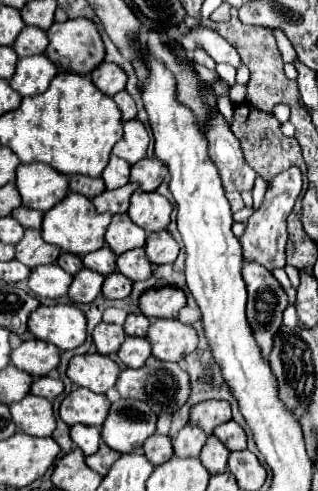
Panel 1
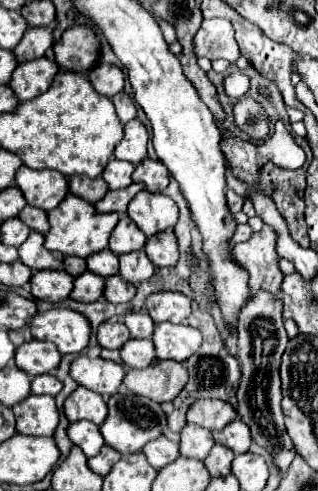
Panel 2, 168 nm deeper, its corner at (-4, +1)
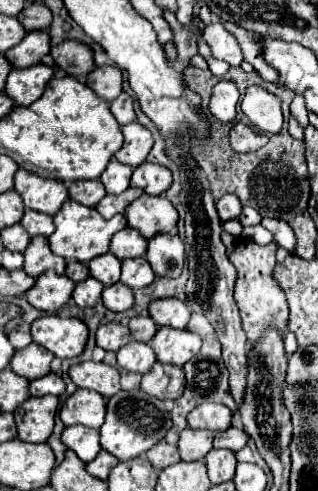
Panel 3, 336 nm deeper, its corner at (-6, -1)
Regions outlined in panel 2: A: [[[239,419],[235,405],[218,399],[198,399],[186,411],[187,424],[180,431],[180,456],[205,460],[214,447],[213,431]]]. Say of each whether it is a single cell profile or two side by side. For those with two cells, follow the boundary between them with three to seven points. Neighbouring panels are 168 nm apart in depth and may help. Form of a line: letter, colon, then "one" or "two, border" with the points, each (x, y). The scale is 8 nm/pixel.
A: two, border (187, 423), (196, 423), (212, 431)

